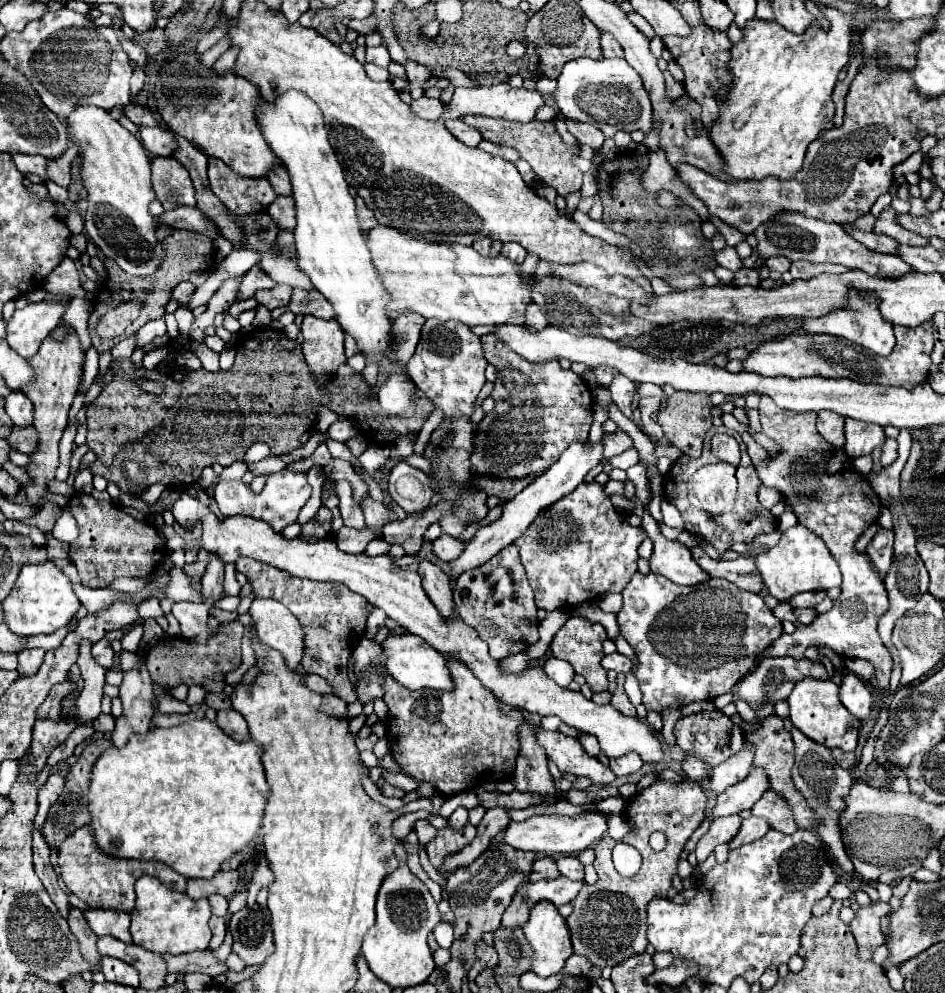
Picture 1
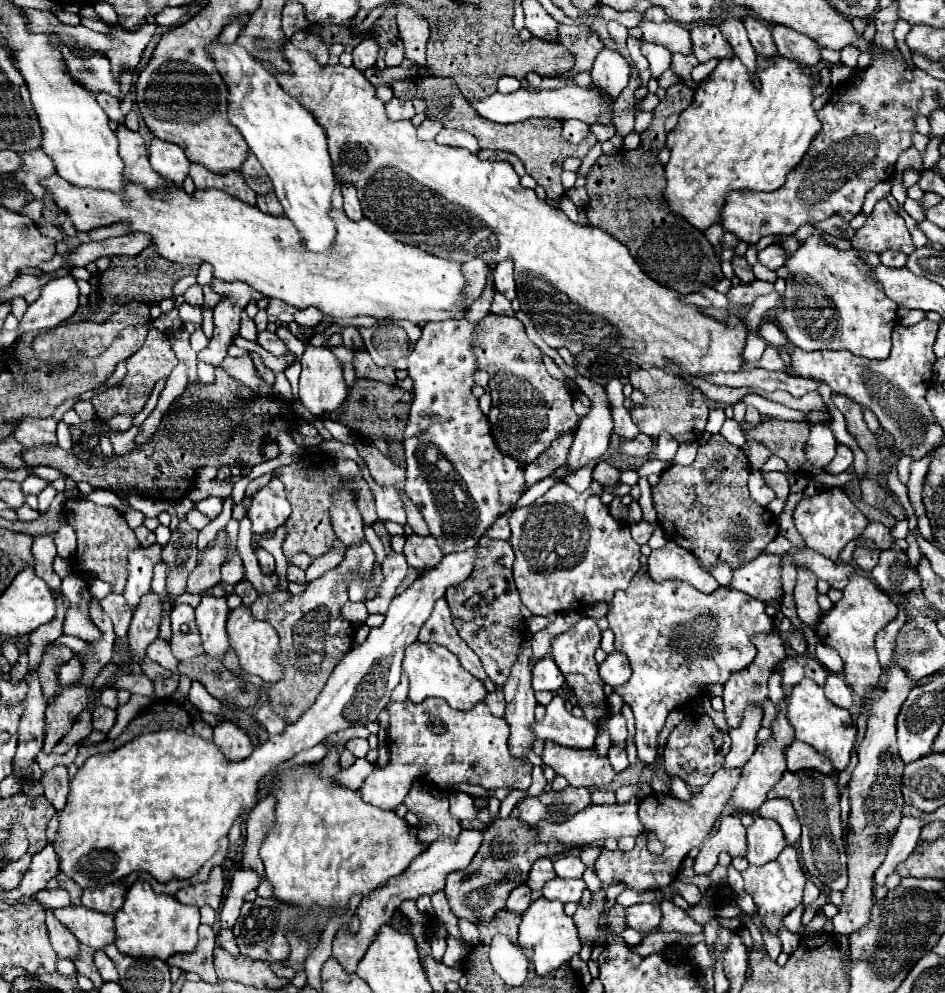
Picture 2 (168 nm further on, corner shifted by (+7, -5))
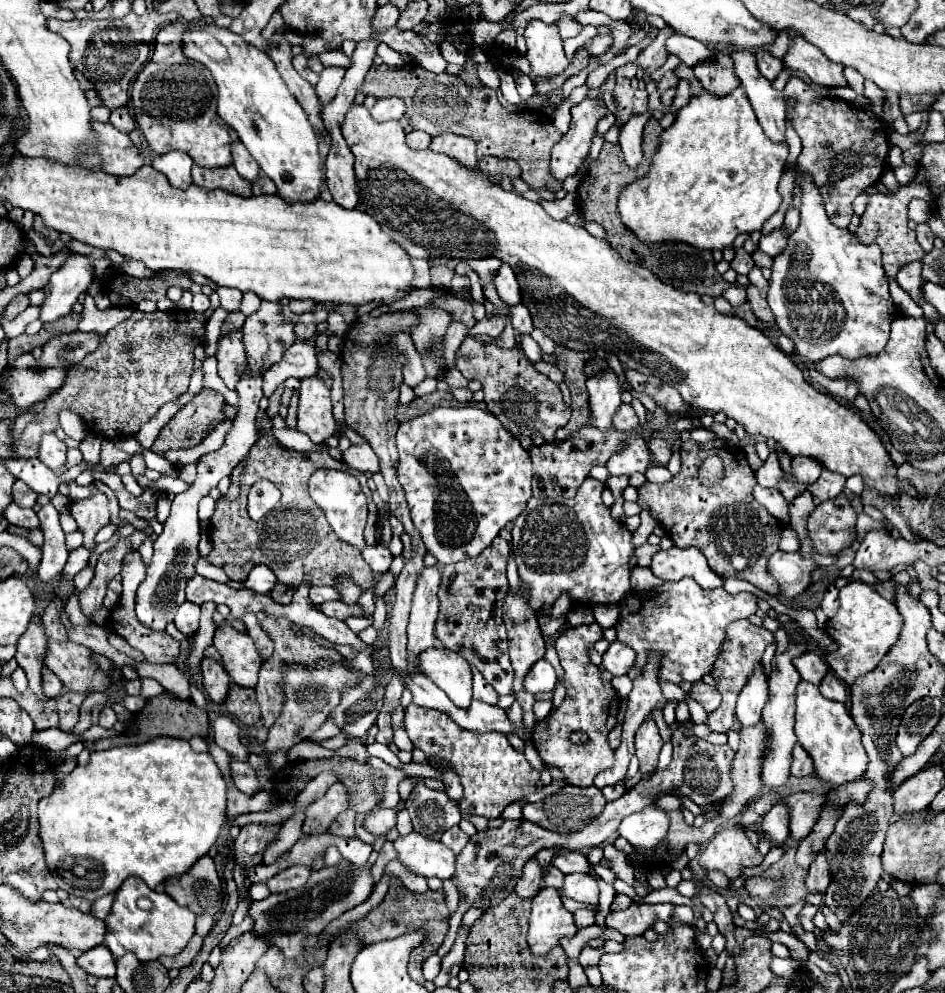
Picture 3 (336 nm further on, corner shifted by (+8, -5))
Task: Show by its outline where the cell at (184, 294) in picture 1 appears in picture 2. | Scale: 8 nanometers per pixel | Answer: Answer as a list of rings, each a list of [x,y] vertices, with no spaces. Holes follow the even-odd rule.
[[[196,283],[196,285],[192,285],[192,287],[188,287],[186,291],[184,291],[184,301],[186,303],[190,303],[190,305],[202,305],[202,301],[204,301],[204,297],[202,297],[202,287]]]

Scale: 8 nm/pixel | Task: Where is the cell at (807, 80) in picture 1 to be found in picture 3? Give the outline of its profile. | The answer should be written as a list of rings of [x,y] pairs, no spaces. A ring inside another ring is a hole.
[[[741,87],[731,91],[727,97],[713,97],[705,91],[701,97],[693,97],[689,105],[677,113],[675,123],[659,135],[659,141],[649,173],[625,187],[617,199],[623,225],[645,245],[681,241],[695,249],[723,251],[733,247],[739,233],[761,229],[763,221],[779,209],[781,195],[777,193],[777,183],[783,175],[789,147],[787,143],[773,143],[765,137]]]

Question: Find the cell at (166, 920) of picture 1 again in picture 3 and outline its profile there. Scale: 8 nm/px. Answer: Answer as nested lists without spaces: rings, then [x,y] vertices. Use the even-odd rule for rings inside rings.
[[[127,877],[115,893],[105,925],[105,945],[115,959],[131,951],[141,963],[147,963],[161,955],[179,955],[183,951],[195,933],[195,913],[179,907],[167,893],[151,891],[139,877]]]

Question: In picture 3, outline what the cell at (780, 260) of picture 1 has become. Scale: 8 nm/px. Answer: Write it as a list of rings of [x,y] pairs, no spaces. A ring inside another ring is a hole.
[[[781,225],[779,229],[773,229],[769,235],[763,235],[763,237],[761,237],[761,241],[759,241],[759,249],[765,251],[767,255],[775,257],[777,253],[781,253],[781,249],[785,249],[785,245],[787,245],[787,237],[789,237],[787,227]]]

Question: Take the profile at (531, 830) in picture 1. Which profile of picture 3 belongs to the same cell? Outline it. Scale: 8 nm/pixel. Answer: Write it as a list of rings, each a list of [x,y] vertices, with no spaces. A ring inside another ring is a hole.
[[[647,805],[639,813],[633,813],[623,819],[619,825],[619,835],[625,837],[635,851],[641,851],[645,857],[653,857],[669,829],[667,811]]]

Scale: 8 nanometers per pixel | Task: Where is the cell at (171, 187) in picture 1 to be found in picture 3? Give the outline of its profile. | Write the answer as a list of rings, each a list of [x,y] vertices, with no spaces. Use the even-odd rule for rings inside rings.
[[[93,121],[93,129],[97,133],[97,153],[101,153],[99,171],[109,175],[131,175],[145,163],[129,135],[121,133],[111,123]]]

